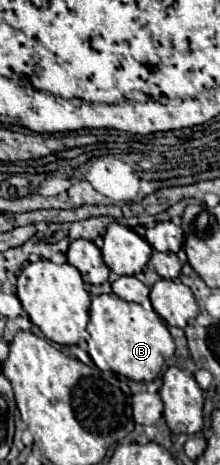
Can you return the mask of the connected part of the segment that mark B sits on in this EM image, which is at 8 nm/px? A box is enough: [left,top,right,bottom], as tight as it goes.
[61,293,176,383]

